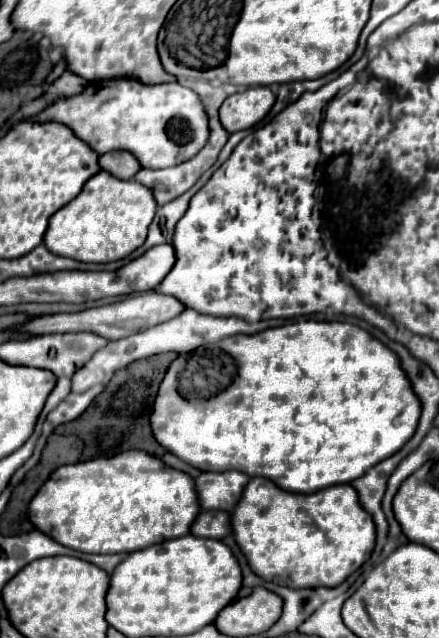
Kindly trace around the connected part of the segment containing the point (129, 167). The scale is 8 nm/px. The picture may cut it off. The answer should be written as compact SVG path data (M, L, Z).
M106 152L100 156L100 166L120 180L132 180L142 168L130 152Z

